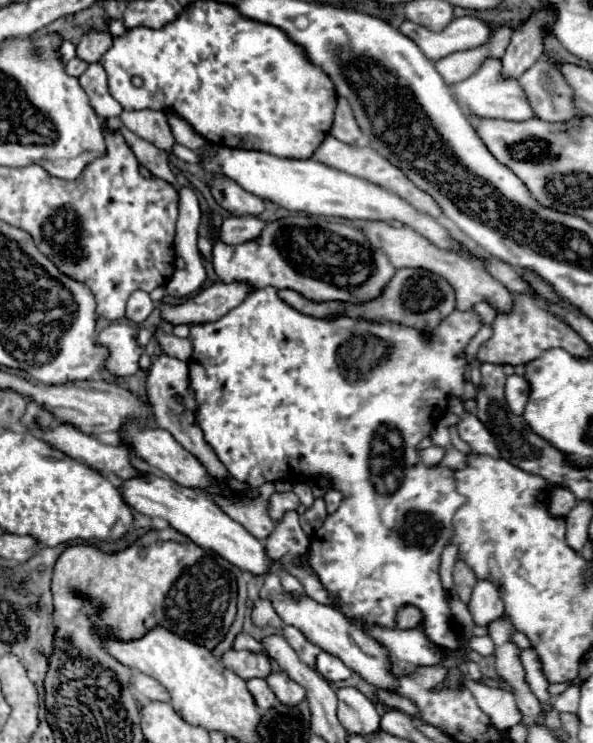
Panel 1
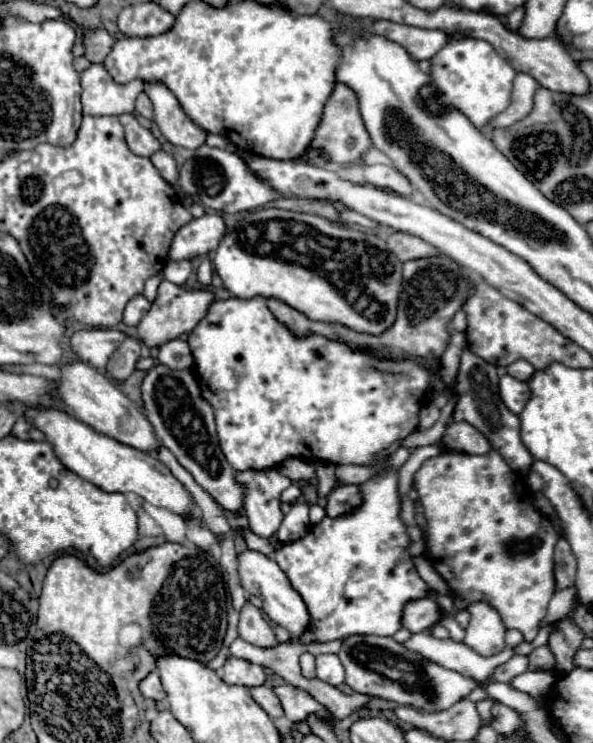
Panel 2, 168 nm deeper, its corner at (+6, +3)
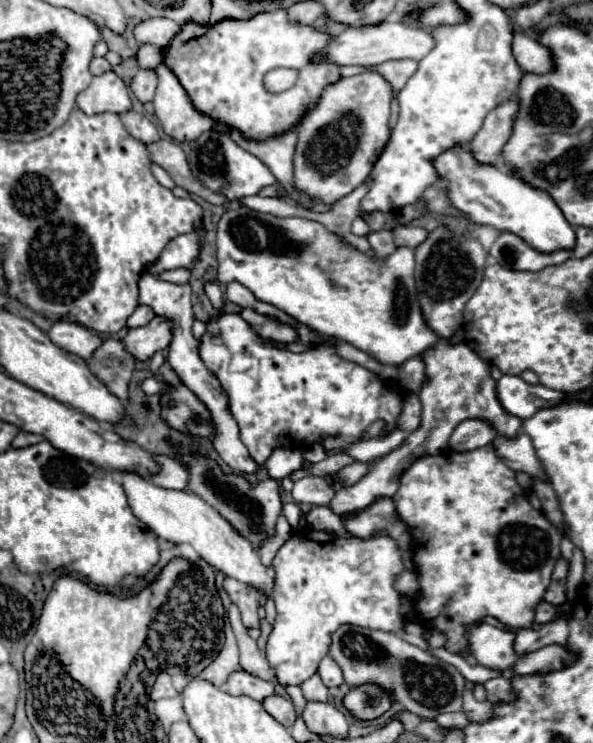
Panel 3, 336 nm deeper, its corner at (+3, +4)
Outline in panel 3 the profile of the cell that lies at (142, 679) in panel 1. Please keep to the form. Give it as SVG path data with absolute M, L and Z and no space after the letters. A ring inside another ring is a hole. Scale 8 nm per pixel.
M160 672L156 682L154 682L154 686L152 686L150 698L152 700L160 700L160 698L176 698L176 696L178 696L178 692L172 686L172 678L166 672Z

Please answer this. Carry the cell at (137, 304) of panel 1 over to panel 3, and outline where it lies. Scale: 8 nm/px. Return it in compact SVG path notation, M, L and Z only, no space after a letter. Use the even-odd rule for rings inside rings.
M138 306L132 316L128 318L126 322L126 328L140 328L140 326L146 326L148 322L152 322L152 318L156 318L154 310L150 306Z

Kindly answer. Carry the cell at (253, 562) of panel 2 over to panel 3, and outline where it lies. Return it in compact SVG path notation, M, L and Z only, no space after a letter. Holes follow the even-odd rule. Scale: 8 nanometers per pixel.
M122 472L122 486L128 496L128 504L136 518L140 518L156 536L172 542L172 544L190 544L210 566L232 576L244 584L250 584L268 596L274 586L274 570L264 566L258 558L258 552L252 544L236 534L236 530L220 516L212 506L208 506L200 496L188 490L170 490L152 484L138 472Z

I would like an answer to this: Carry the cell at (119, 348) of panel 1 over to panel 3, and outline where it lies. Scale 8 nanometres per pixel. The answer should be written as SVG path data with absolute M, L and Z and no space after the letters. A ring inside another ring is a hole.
M68 320L54 322L54 326L46 330L46 334L52 340L52 344L84 360L90 358L92 352L102 344L102 338L96 336L92 330L88 330L86 326L80 326L78 322L68 322Z

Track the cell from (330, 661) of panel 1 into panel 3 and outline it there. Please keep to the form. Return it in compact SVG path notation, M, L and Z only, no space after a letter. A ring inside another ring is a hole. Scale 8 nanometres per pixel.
M326 656L326 658L320 662L320 666L318 666L318 674L320 674L322 682L324 682L328 688L334 688L334 686L344 684L342 670L340 670L340 666L338 666L330 656Z

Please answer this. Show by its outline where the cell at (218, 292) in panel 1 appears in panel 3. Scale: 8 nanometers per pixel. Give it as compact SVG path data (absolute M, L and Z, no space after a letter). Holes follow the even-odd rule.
M156 316L150 324L142 328L132 328L124 336L124 348L136 358L136 360L150 360L154 352L164 350L170 344L172 332L170 322L166 318Z

